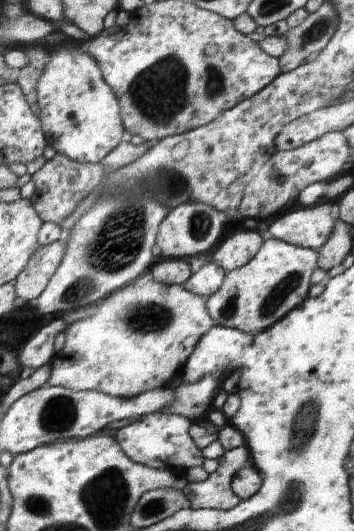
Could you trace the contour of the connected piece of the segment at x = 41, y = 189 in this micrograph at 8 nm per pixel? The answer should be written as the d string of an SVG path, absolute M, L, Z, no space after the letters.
M57 153L31 176L35 193L30 202L44 222L59 224L73 214L81 194L77 192L77 176L81 174L79 166L79 162Z

